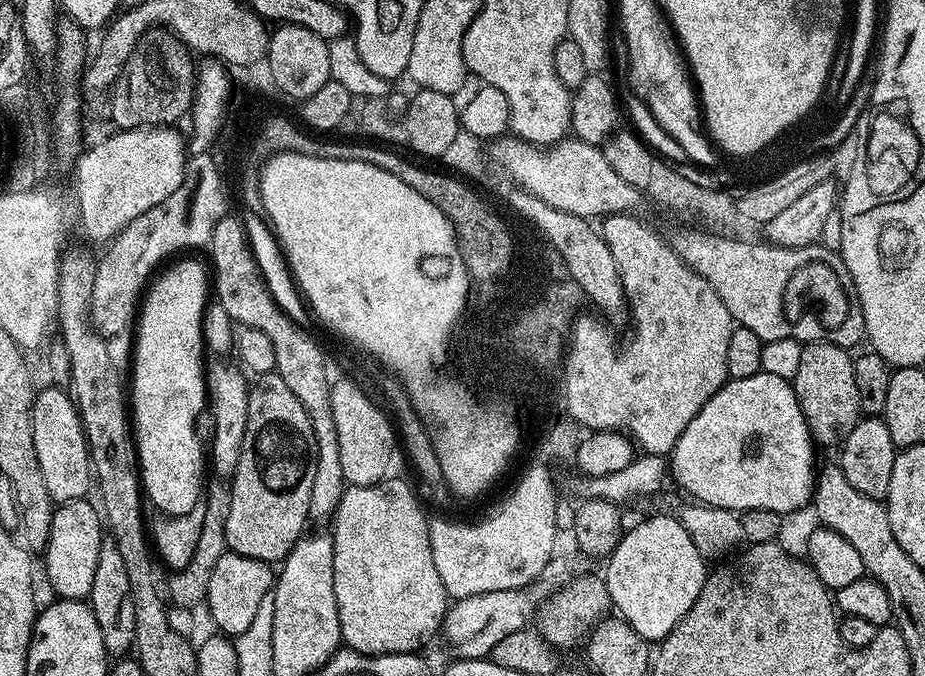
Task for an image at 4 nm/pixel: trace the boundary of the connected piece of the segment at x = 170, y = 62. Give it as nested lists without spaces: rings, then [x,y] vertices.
[[[149,28],[134,46],[124,71],[113,82],[108,100],[108,112],[115,127],[158,128],[172,126],[190,112],[194,95],[193,53],[167,28]]]

